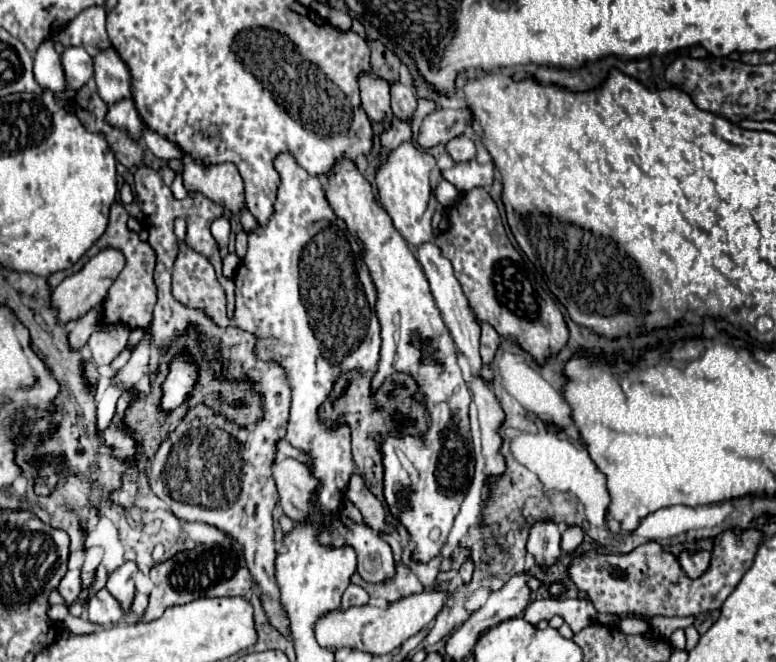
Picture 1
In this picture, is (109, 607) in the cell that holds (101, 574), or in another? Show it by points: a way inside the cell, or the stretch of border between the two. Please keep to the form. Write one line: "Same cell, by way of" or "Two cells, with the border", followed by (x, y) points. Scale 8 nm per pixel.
Two cells, with the border (86, 607), (88, 601), (90, 601), (90, 597), (94, 597), (94, 595), (96, 595), (96, 593), (98, 593), (100, 589), (105, 588)

